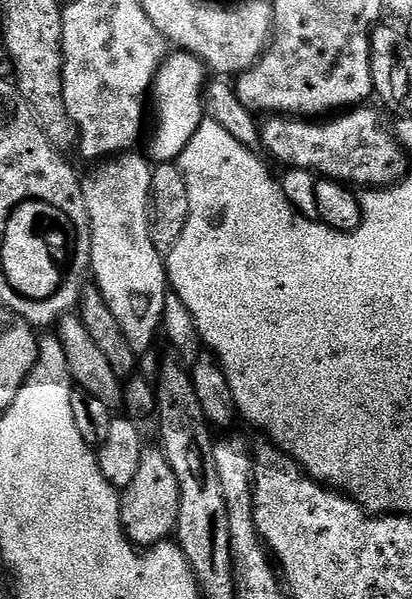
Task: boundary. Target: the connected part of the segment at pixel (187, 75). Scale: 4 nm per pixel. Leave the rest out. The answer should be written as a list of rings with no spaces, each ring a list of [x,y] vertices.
[[[181,49],[167,54],[162,67],[158,70],[158,76],[154,79],[152,88],[152,123],[154,119],[154,132],[150,135],[150,153],[149,158],[155,164],[173,164],[192,141],[192,137],[200,125],[204,122],[204,96],[207,94],[208,86],[208,68],[195,55]]]

